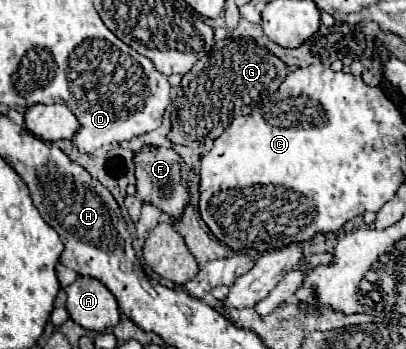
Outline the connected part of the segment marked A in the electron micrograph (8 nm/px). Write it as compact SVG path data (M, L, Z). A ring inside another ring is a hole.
M80 276L66 288L68 314L86 330L102 332L120 322L120 310L114 294L96 278Z

